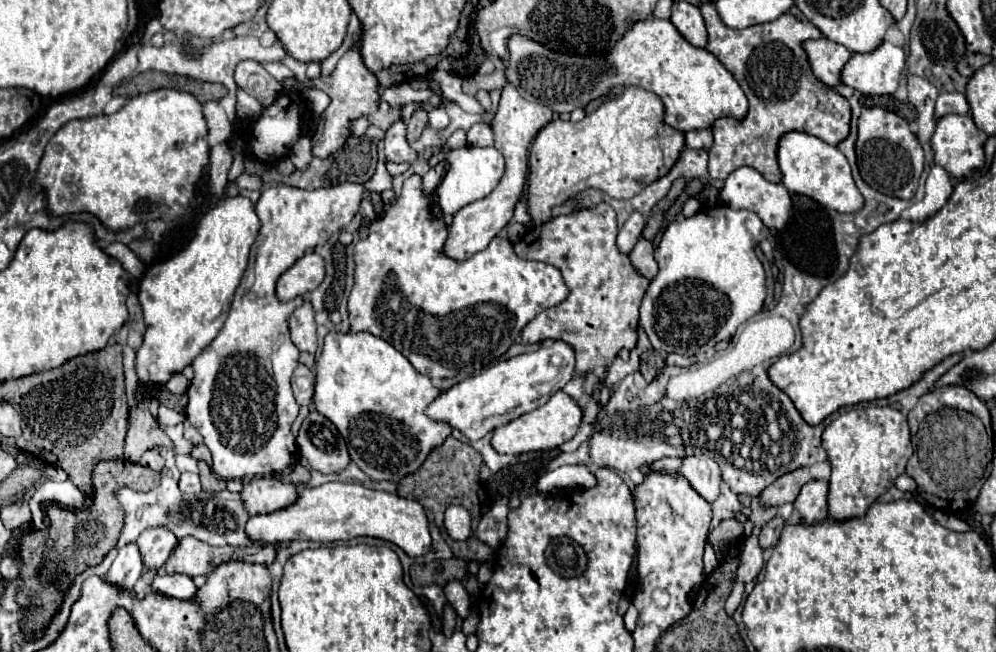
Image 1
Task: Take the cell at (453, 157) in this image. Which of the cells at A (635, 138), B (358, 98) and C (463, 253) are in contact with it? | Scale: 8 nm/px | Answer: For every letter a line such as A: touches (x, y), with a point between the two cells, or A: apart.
A: apart
B: apart
C: touches (495, 185)

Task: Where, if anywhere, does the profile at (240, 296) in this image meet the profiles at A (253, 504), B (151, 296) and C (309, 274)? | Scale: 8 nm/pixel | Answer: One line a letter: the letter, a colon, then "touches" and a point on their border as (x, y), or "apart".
A: touches (265, 475)
B: touches (224, 320)
C: touches (283, 272)

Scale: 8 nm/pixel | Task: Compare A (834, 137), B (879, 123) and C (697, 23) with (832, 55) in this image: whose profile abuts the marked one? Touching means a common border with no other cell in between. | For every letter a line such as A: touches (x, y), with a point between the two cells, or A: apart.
A: touches (809, 63)
B: apart
C: apart

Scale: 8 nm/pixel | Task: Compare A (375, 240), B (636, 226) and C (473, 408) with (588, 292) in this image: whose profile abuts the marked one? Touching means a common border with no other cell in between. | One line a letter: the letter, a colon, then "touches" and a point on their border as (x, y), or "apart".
A: touches (561, 276)
B: touches (618, 246)
C: touches (571, 348)

